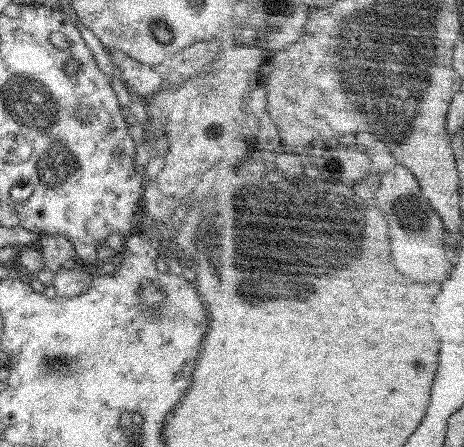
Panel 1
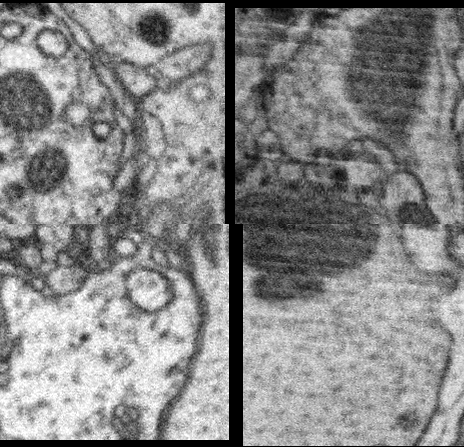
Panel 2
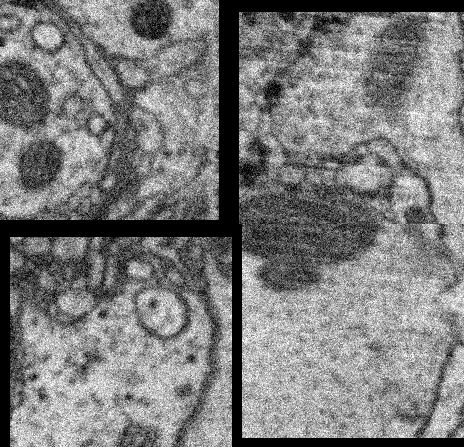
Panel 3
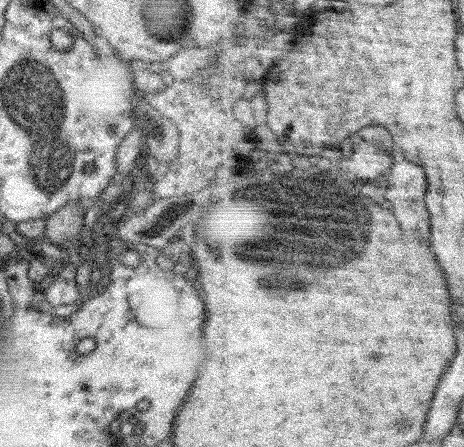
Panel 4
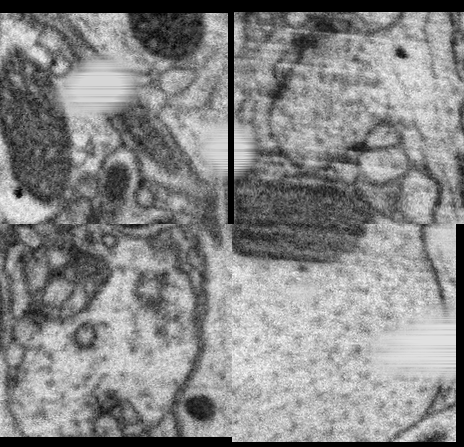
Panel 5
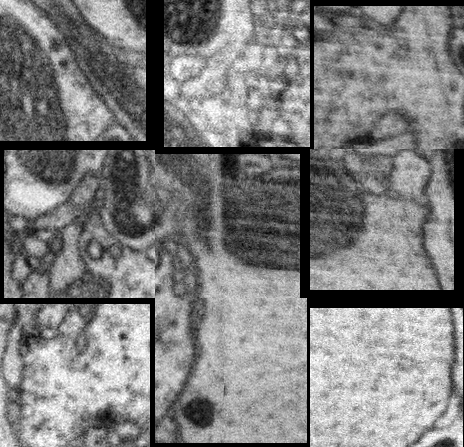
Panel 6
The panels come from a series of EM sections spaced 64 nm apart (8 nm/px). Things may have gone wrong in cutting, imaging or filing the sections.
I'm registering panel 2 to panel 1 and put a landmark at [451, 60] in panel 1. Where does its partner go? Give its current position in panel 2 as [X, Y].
[453, 68]

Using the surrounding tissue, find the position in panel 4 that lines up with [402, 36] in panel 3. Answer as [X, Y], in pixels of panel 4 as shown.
[395, 24]

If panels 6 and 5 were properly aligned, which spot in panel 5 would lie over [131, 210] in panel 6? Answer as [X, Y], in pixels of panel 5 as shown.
[122, 223]

